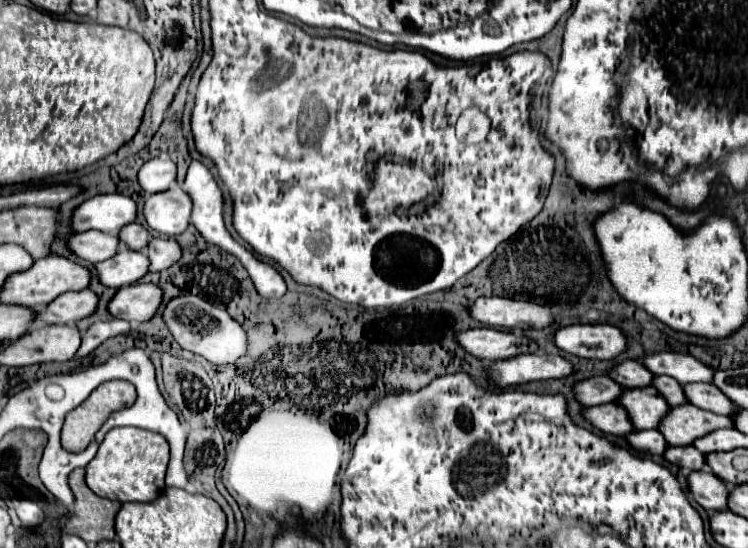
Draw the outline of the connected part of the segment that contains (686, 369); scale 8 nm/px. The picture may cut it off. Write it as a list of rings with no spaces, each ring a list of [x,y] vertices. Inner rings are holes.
[[[656,352],[656,354],[644,354],[638,358],[648,372],[654,376],[670,376],[676,378],[680,384],[688,382],[710,382],[714,370],[704,366],[700,360],[688,356],[688,354],[676,354],[676,352]]]

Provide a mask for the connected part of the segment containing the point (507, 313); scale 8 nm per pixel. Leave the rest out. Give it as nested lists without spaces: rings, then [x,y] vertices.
[[[498,296],[478,298],[468,312],[476,322],[482,322],[492,328],[544,328],[552,324],[552,314],[532,302],[518,302]]]

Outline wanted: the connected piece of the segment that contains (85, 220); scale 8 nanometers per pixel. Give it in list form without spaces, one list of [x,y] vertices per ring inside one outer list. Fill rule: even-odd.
[[[98,194],[74,208],[70,228],[74,232],[100,230],[118,234],[126,224],[136,220],[136,204],[122,194]]]

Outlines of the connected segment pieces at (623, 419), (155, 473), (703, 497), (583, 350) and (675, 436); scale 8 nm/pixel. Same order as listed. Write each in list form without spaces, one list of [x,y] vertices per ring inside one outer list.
[[[600,404],[600,406],[582,408],[582,416],[586,422],[590,422],[594,428],[598,428],[604,434],[624,436],[634,432],[634,426],[630,424],[626,410],[618,404]]]
[[[112,428],[92,462],[86,466],[88,488],[108,500],[152,502],[164,490],[164,472],[168,464],[168,442],[156,432],[142,428]]]
[[[706,468],[694,470],[686,476],[686,482],[688,482],[688,492],[694,498],[694,502],[700,504],[702,508],[706,508],[708,512],[726,508],[728,488],[710,470],[706,470]]]
[[[576,324],[558,328],[552,340],[556,348],[568,354],[598,360],[612,360],[626,348],[626,338],[610,324]]]
[[[680,404],[668,410],[658,428],[670,446],[688,446],[712,430],[732,428],[732,420],[728,416],[700,410],[692,404]]]

